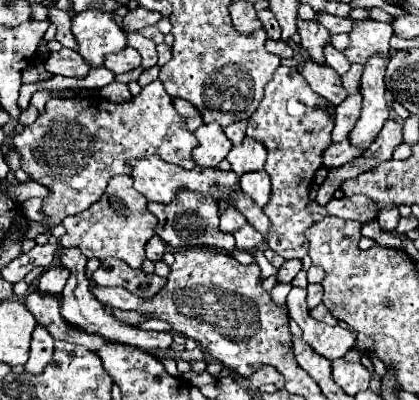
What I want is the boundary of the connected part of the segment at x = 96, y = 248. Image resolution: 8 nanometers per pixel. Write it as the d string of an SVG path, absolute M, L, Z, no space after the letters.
M117 175L109 181L103 197L97 203L83 213L63 219L67 233L59 243L63 249L77 247L87 259L95 257L105 261L107 257L117 257L133 269L141 269L145 261L145 245L155 235L157 223L157 217L147 209L147 199L133 189L133 179L129 175Z

